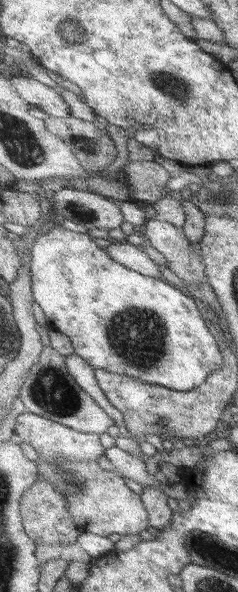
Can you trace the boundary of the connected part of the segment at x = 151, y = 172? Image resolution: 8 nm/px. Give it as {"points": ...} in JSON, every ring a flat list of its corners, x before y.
{"points":[[138,160,130,161,125,166,127,180,125,184,132,188,132,198,136,201,150,202,153,204,166,198,166,196,178,197,178,200,184,204,179,193,168,188,171,173,164,169,164,166,154,161]]}

